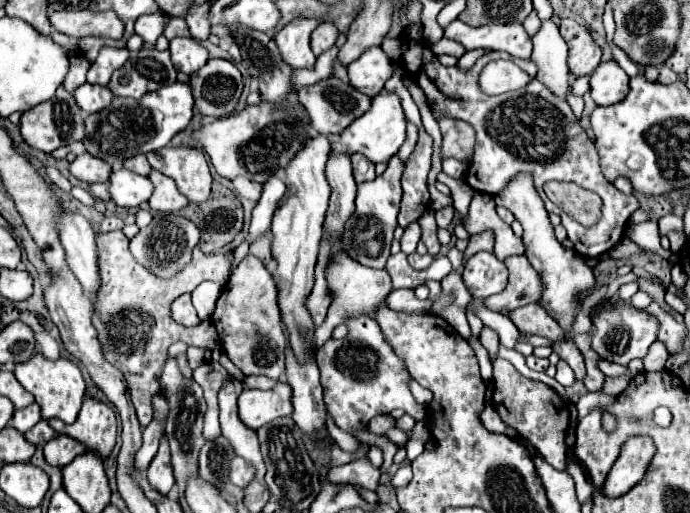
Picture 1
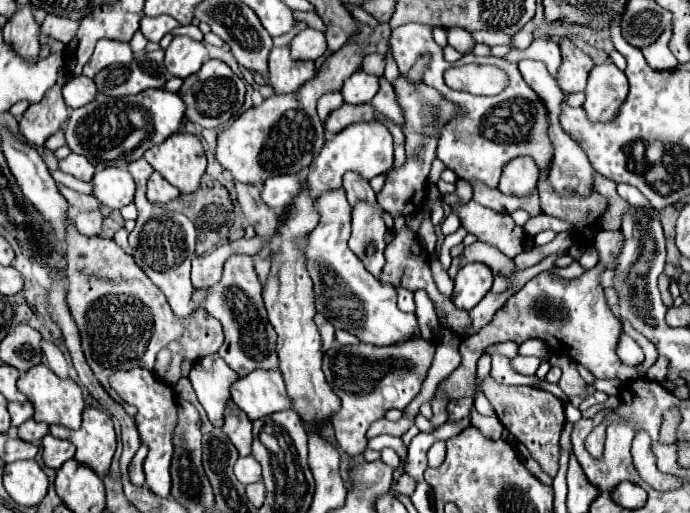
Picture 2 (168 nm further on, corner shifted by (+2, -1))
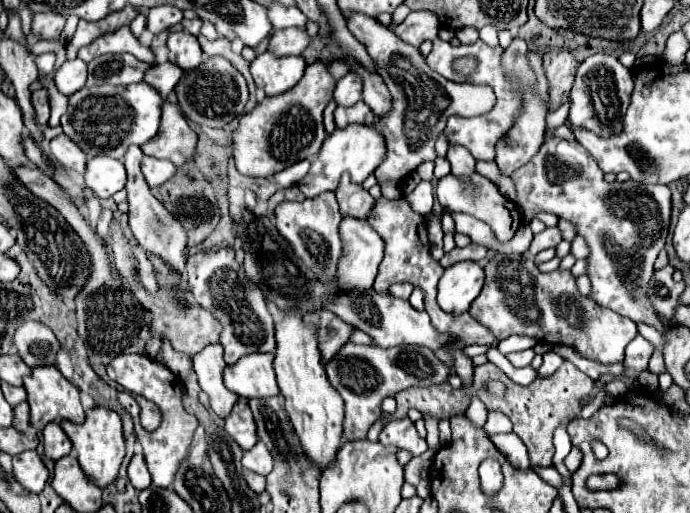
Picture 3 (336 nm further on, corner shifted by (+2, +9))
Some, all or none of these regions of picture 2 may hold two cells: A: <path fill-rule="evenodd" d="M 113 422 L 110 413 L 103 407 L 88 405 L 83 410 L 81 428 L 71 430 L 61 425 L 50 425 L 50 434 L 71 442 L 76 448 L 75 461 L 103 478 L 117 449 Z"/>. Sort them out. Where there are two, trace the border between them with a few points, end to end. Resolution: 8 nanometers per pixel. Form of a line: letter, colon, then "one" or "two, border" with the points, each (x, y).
A: one

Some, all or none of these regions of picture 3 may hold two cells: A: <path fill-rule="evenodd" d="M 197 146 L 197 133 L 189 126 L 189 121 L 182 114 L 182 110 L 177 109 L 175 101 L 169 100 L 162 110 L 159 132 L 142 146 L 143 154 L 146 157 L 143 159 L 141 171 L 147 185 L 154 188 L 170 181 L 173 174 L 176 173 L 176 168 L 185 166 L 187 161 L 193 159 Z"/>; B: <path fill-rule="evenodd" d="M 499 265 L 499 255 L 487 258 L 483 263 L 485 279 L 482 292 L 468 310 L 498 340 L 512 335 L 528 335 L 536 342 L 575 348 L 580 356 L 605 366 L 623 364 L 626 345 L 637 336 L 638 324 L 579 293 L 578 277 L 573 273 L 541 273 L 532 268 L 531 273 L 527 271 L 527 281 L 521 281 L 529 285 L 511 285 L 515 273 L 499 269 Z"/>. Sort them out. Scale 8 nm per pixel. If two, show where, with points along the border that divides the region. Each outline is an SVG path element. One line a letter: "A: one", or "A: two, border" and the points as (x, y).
A: two, border (146, 156), (149, 155), (168, 160), (175, 168)
B: one

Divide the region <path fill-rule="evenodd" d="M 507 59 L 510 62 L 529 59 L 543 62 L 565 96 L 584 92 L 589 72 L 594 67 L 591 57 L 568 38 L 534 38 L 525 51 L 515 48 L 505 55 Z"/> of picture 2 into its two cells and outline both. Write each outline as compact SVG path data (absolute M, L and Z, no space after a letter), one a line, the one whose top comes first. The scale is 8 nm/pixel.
M545 36L534 38L531 45L525 48L525 51L517 51L515 48L511 53L505 55L505 60L507 59L510 62L529 59L538 60L538 62L543 62L553 78L557 78L557 71L561 66L559 40Z
M568 38L559 39L561 50L561 66L557 71L557 84L565 96L584 92L587 78L593 69L593 60L585 52L576 47Z

